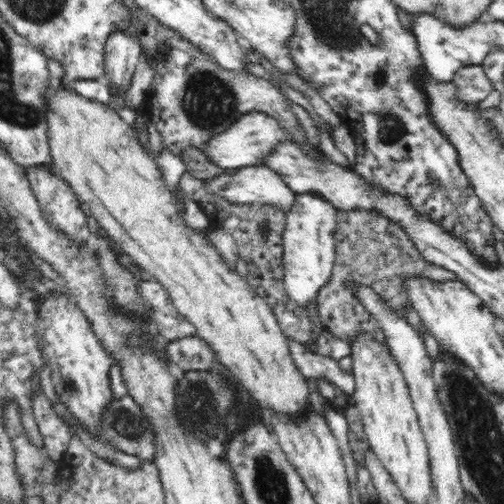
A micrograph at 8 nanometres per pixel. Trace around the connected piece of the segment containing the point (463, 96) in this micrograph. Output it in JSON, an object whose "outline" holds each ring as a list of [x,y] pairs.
{"outline":[[[468,65],[459,68],[453,76],[459,100],[469,105],[476,105],[485,100],[493,86],[481,65]]]}

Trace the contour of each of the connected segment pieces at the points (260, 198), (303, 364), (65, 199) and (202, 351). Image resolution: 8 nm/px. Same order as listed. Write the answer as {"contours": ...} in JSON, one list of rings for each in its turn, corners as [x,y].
{"contours":[[[[264,164],[242,167],[234,174],[218,174],[202,181],[207,183],[208,193],[224,197],[229,203],[271,204],[287,213],[296,198],[296,193],[282,181],[280,174]]],[[[287,340],[290,347],[290,357],[296,365],[300,375],[308,379],[326,380],[330,382],[337,392],[351,395],[355,389],[355,381],[352,374],[345,373],[339,366],[339,362],[318,353],[314,353],[304,344],[296,340]]],[[[36,165],[27,168],[27,179],[30,188],[34,191],[38,204],[42,207],[42,213],[46,219],[56,229],[66,233],[68,239],[72,239],[76,245],[86,246],[88,237],[91,235],[88,229],[88,215],[82,210],[81,201],[78,200],[77,194],[73,191],[67,180],[59,177],[54,170],[54,166]]],[[[197,336],[168,341],[165,352],[168,362],[176,363],[184,372],[208,371],[214,364],[211,346]]]]}

